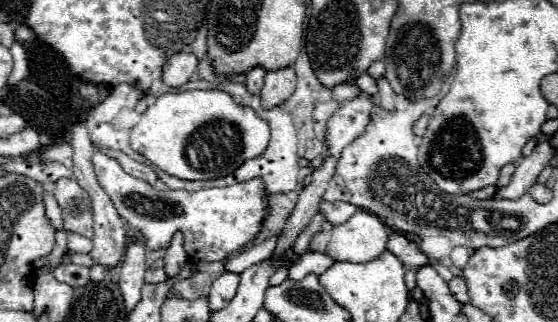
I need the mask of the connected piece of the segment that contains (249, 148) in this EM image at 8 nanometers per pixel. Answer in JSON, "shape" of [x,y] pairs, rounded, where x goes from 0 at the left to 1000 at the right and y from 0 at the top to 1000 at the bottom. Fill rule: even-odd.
{"shape":[[[280,248],[280,261],[265,273],[272,283],[265,307],[265,332],[256,351],[240,339],[219,339],[201,376],[183,376],[201,388],[204,401],[226,401],[233,457],[254,481],[262,512],[278,525],[290,525],[312,550],[323,556],[391,556],[419,525],[427,525],[437,500],[455,494],[473,475],[480,432],[484,432],[484,394],[477,376],[470,376],[448,332],[434,332],[419,320],[419,307],[401,283],[323,283],[303,276],[290,252]]]}

